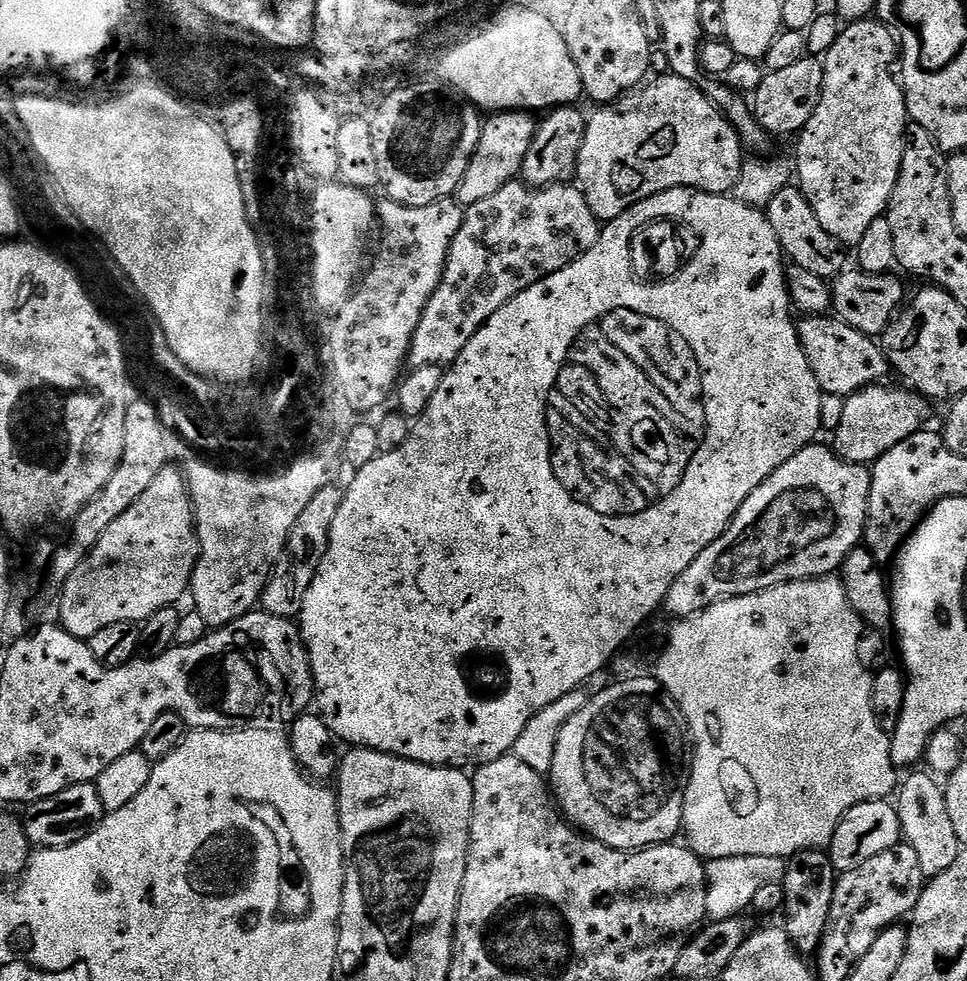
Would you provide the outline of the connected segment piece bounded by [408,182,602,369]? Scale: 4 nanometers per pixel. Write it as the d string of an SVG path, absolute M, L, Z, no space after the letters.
M513 182L502 186L502 190L498 190L498 194L492 195L491 198L474 202L474 206L465 211L462 230L450 246L442 282L432 295L422 316L422 322L418 324L414 342L410 346L408 364L413 369L455 364L458 354L466 350L466 342L470 342L470 338L474 338L481 326L494 314L498 314L498 310L502 310L506 302L522 294L522 290L562 270L579 256L584 256L586 250L596 245L601 227L601 221L596 219L590 206L586 206L586 198L579 187L569 186L564 182L535 190L523 182Z

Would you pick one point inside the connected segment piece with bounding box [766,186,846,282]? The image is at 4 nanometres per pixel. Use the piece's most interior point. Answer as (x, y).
(805, 244)

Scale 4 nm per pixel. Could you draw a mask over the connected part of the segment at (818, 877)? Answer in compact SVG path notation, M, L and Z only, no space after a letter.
M815 848L796 853L787 861L787 865L788 869L782 881L785 892L782 927L788 932L799 953L812 954L819 949L828 925L838 873L827 851Z

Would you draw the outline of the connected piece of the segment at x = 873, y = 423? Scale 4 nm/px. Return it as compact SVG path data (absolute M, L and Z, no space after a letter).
M888 382L871 384L844 400L842 422L838 422L834 430L834 451L841 460L847 464L871 466L886 450L898 446L898 442L906 442L906 438L927 425L924 423L928 420L929 401L907 386L899 387L891 388Z

